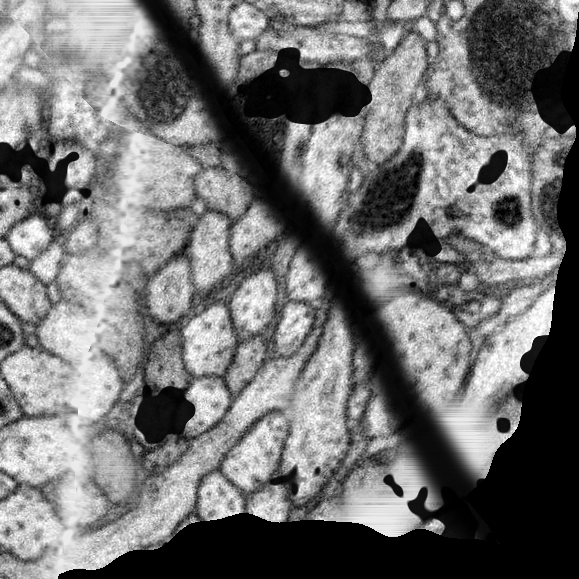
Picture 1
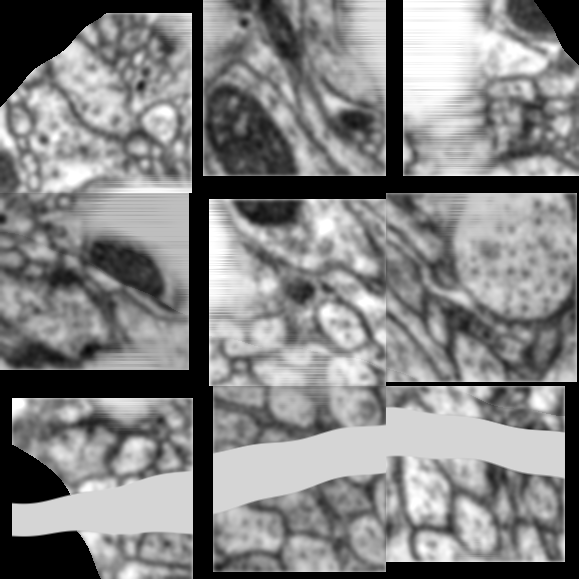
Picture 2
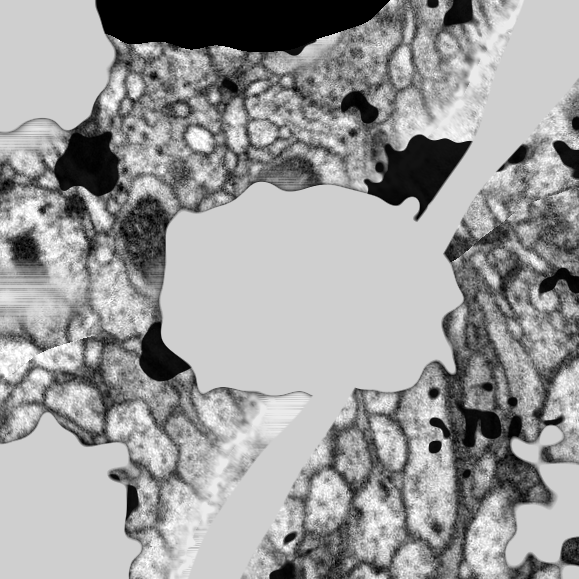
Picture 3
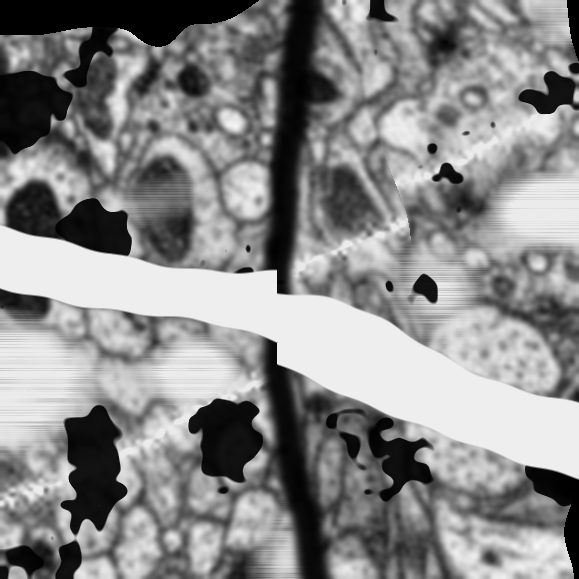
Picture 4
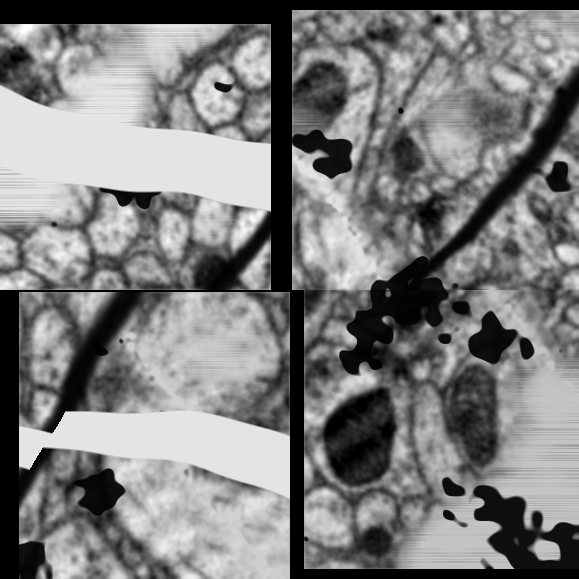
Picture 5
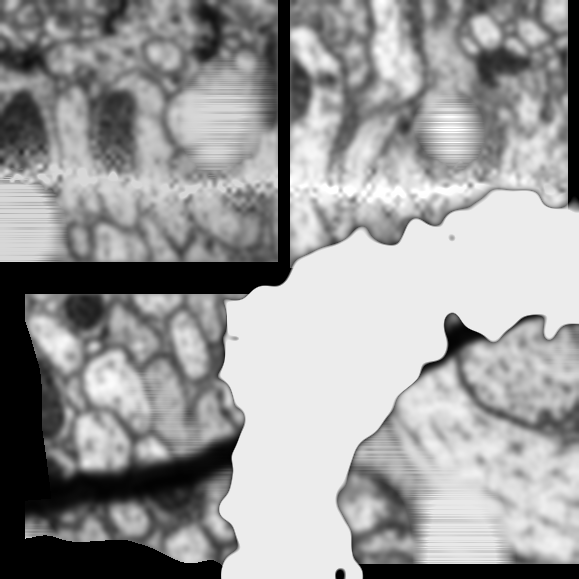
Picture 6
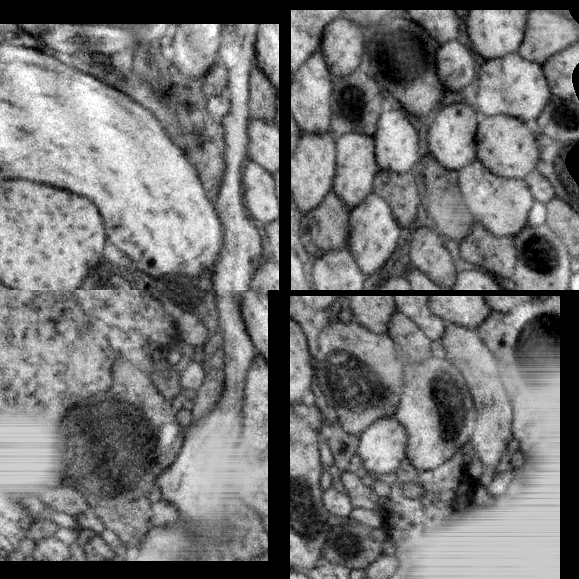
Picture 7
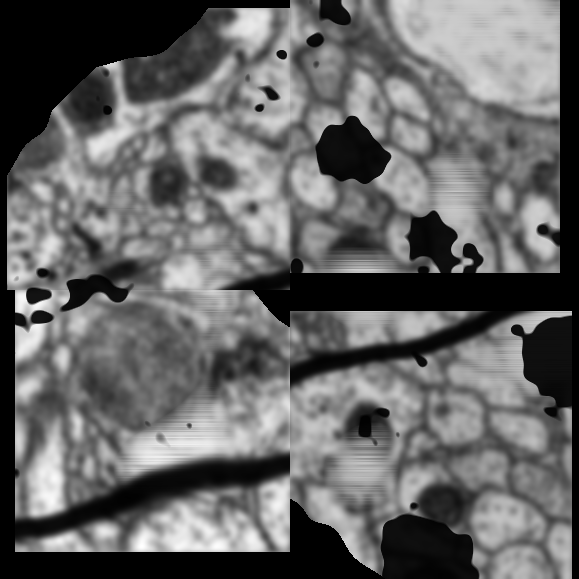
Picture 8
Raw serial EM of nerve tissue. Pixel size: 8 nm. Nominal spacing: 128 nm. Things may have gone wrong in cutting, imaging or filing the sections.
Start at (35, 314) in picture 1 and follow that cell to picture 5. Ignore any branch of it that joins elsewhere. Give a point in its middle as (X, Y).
(40, 39)

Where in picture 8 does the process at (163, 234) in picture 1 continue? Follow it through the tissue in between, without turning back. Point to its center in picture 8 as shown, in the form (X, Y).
(456, 419)

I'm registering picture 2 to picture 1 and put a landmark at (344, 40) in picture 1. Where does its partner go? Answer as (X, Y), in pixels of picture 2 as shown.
(258, 27)

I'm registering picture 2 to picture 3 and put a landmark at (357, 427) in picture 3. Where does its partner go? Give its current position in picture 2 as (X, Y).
(371, 381)

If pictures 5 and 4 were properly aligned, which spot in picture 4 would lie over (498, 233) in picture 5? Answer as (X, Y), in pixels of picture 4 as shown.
(501, 264)

